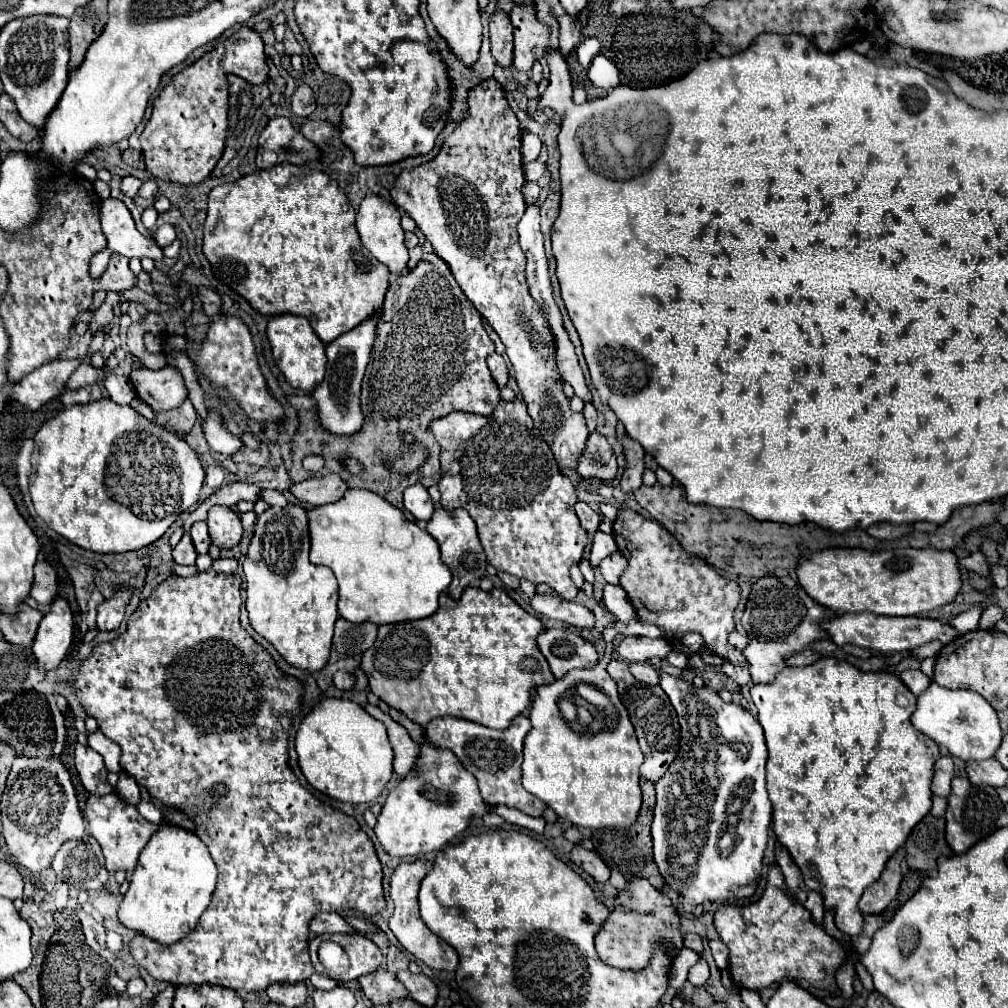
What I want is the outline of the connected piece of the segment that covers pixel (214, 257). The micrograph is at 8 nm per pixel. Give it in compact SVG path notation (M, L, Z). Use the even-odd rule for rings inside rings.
M294 164L256 170L236 182L216 186L208 194L202 250L214 276L246 298L254 310L264 316L304 316L324 344L372 318L384 304L390 280L390 270L362 244L356 230L356 210L334 178L318 168Z

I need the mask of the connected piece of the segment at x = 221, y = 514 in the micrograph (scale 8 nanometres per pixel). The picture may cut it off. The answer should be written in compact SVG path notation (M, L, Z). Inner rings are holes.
M214 506L208 512L208 530L212 544L218 548L234 548L242 538L240 516L228 506Z

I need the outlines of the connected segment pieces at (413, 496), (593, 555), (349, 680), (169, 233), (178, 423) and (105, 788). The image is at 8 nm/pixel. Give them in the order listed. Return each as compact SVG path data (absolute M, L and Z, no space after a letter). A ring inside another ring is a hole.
M414 484L404 490L404 506L408 512L414 514L416 520L424 520L424 522L428 522L434 512L432 498L422 484Z
M598 530L593 539L590 553L590 563L596 568L602 559L617 551L618 547L612 534L606 534Z
M340 670L340 672L334 674L334 686L336 686L338 690L348 692L348 690L354 688L354 684L356 684L356 676L354 676L354 674L344 672L344 670Z
M162 224L162 226L156 230L156 242L158 242L158 246L168 246L168 244L172 244L176 238L176 230L174 230L174 226L170 226L170 224Z
M186 400L180 408L168 412L168 414L156 414L156 420L158 420L162 426L174 430L176 434L186 434L186 432L190 432L192 426L196 424L196 410L194 410L192 402Z
M76 746L76 770L88 794L106 796L114 790L106 780L108 770L102 766L102 758L98 758L98 754L90 750L90 746Z

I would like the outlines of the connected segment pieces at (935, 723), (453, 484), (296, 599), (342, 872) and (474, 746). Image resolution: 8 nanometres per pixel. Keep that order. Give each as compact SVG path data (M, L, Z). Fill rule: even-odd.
M928 657L921 662L920 670L929 677L930 686L918 696L918 708L912 714L912 724L926 732L938 746L944 746L962 760L984 760L994 756L1000 746L1002 730L998 724L998 716L992 706L976 692L970 690L950 690L938 686L933 679L935 658Z
M520 396L512 402L500 402L488 416L454 412L440 418L440 422L432 422L430 432L442 446L442 508L454 510L460 506L470 512L478 526L478 536L488 562L498 572L510 572L518 578L530 580L532 584L548 584L562 598L572 600L578 594L578 588L570 578L570 566L582 560L588 536L574 512L574 504L578 500L574 484L560 472L550 446L538 430L534 430L532 418L526 412L526 402Z
M302 506L268 508L264 514L258 516L254 538L250 542L248 556L242 566L246 578L246 610L250 626L262 638L266 638L290 666L308 672L318 672L326 666L330 658L334 622L338 620L338 608L336 608L338 592L336 592L334 572L324 566L314 566L308 560L310 534L306 528L308 528L308 518Z
M202 572L202 574L196 574L196 576L190 576L190 578L180 578L180 576L168 576L168 578L166 578L166 580L164 580L164 582L160 582L160 584L158 584L158 586L156 586L156 590L154 590L154 592L152 592L152 594L150 594L150 598L146 598L146 600L142 600L142 602L140 602L140 606L138 606L138 608L136 608L136 612L134 612L134 614L132 614L132 616L130 616L130 618L128 618L128 628L126 628L126 632L124 632L124 634L120 634L120 636L118 636L118 638L116 638L116 640L112 640L112 642L102 642L102 644L96 644L96 646L94 646L94 648L92 648L92 652L90 652L90 656L88 656L88 658L86 658L86 660L84 660L84 662L82 662L82 664L80 664L80 666L78 666L78 670L76 670L76 672L74 672L74 676L72 676L72 680L74 680L74 684L72 684L72 688L74 688L74 692L76 692L76 698L78 698L78 702L80 702L80 704L82 704L82 708L84 708L84 712L86 712L86 714L88 714L88 716L92 716L92 718L94 718L94 720L96 720L96 722L98 722L98 728L100 728L100 730L102 730L102 732L104 732L104 736L108 736L108 738L110 738L110 740L112 740L112 742L116 742L116 744L118 744L118 746L120 746L120 750L122 750L122 756L120 756L120 766L122 766L122 770L124 770L124 772L126 772L126 774L130 774L130 776L134 776L134 778L136 778L136 782L138 782L138 786L144 786L144 788L146 788L146 790L148 790L148 794L150 794L150 796L152 796L152 798L156 798L156 800L160 800L160 802L162 802L162 804L166 804L166 806L172 806L172 808L176 808L176 810L180 810L180 812L184 812L184 814L186 814L186 816L188 816L188 818L190 818L190 820L192 820L192 822L194 822L194 834L196 834L196 836L198 836L198 838L200 838L200 840L202 840L202 842L204 842L204 844L206 844L206 848L208 848L208 852L210 852L210 856L212 856L212 860L214 860L214 864L216 864L216 866L218 866L218 884L216 884L216 890L214 890L214 894L212 894L212 902L210 902L210 904L208 904L208 908L206 908L206 910L204 910L204 914L202 914L202 918L200 918L200 924L198 924L198 926L196 926L196 928L194 928L194 930L192 930L192 932L190 932L190 934L188 934L188 936L186 936L186 938L182 938L182 942L176 942L176 944L174 944L174 946L168 946L168 948L166 948L166 946L158 946L158 942L150 942L150 938L142 938L142 936L140 936L140 934L136 934L136 936L134 936L134 938L132 938L132 940L130 940L130 954L132 954L132 958L134 958L134 960L136 960L136 962L138 962L138 966L142 966L142 968L146 968L146 970L148 970L148 972L150 972L150 976L152 976L152 978L156 978L156 980L164 980L164 982L168 982L168 984L176 984L176 986L202 986L202 984L210 984L210 986L226 986L226 988L230 988L230 990L246 990L246 992L262 992L262 990L266 990L266 986L268 986L268 984L272 984L272 982L302 982L302 981L303 981L303 982L304 982L304 981L306 981L306 980L308 980L308 978L310 978L310 976L312 976L312 972L314 972L314 966L312 966L312 962L310 962L310 956L308 956L308 934L310 934L310 930L308 930L308 924L310 924L310 920L312 920L312 918L314 918L314 916L316 916L316 914L318 914L318 912L324 912L324 910L330 910L330 912L338 912L338 914L346 914L346 912L350 912L350 910L358 910L358 912L360 912L360 914L366 914L366 916L374 916L374 914L378 914L378 912L380 912L380 910L384 910L384 908L386 908L386 900L384 900L384 894L382 894L382 866L380 866L380 860L378 860L378 856L376 856L376 850L374 850L374 844L372 844L372 840L370 840L370 838L368 838L368 836L366 836L366 832L364 832L364 830L362 830L362 828L360 828L360 824L358 824L358 822L356 822L356 820L354 820L354 818L352 818L352 816L346 816L346 814L342 814L342 812L338 812L338 810L334 810L334 808L330 808L330 806L328 806L328 804L322 804L322 802L320 802L320 800L318 800L318 798L314 798L314 796L312 796L312 794L310 794L310 792L308 792L308 790L306 790L306 788L304 788L304 786L300 786L300 782L298 782L298 778L296 778L296 776L294 776L294 772L292 772L292 768L290 768L290 766L288 766L288 730L290 730L290 726L292 726L292 718L294 718L294 716L296 716L296 714L298 714L298 708L300 708L300 696L302 696L302 684L300 684L300 682L298 682L298 680L296 680L296 678L290 678L290 676L284 676L284 674L282 674L282 672L280 672L280 670L278 670L278 668L276 668L276 664L274 664L274 660L272 660L272 658L270 658L270 654L268 654L268 652L266 652L266 650L264 650L264 648L262 648L262 646L260 646L260 644L256 644L256 642L254 642L254 640L252 640L252 638L250 638L250 634L248 634L248 632L246 632L246 630L244 630L244 628L242 628L242 626L240 626L240 604L242 604L242 596L240 596L240 584L242 584L242 580L240 580L240 578L238 578L238 576L236 576L236 574L220 574L220 572ZM200 974L216 974L216 976L212 976L212 978L206 978L206 980L204 980L204 982L202 982L202 984L200 984Z
M516 716L506 730L490 730L482 724L462 720L462 718L436 718L426 726L426 738L432 746L442 750L452 750L460 764L478 780L480 794L490 806L514 806L528 816L542 816L546 804L526 792L520 784L520 766L522 766L522 744L530 732L530 720L526 716ZM490 800L522 800L522 802L490 802Z

